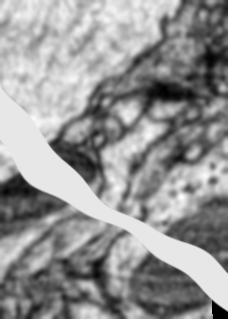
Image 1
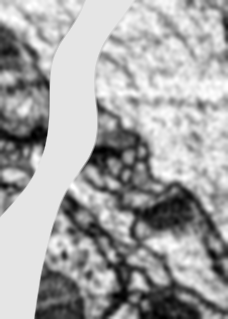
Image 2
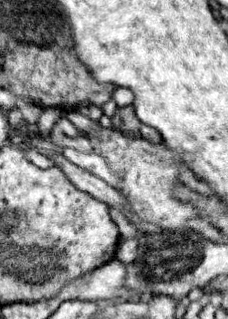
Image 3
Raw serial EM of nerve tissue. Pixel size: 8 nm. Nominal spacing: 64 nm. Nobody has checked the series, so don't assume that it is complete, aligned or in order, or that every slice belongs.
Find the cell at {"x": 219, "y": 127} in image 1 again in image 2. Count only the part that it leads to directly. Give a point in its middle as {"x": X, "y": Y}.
{"x": 12, "y": 176}

